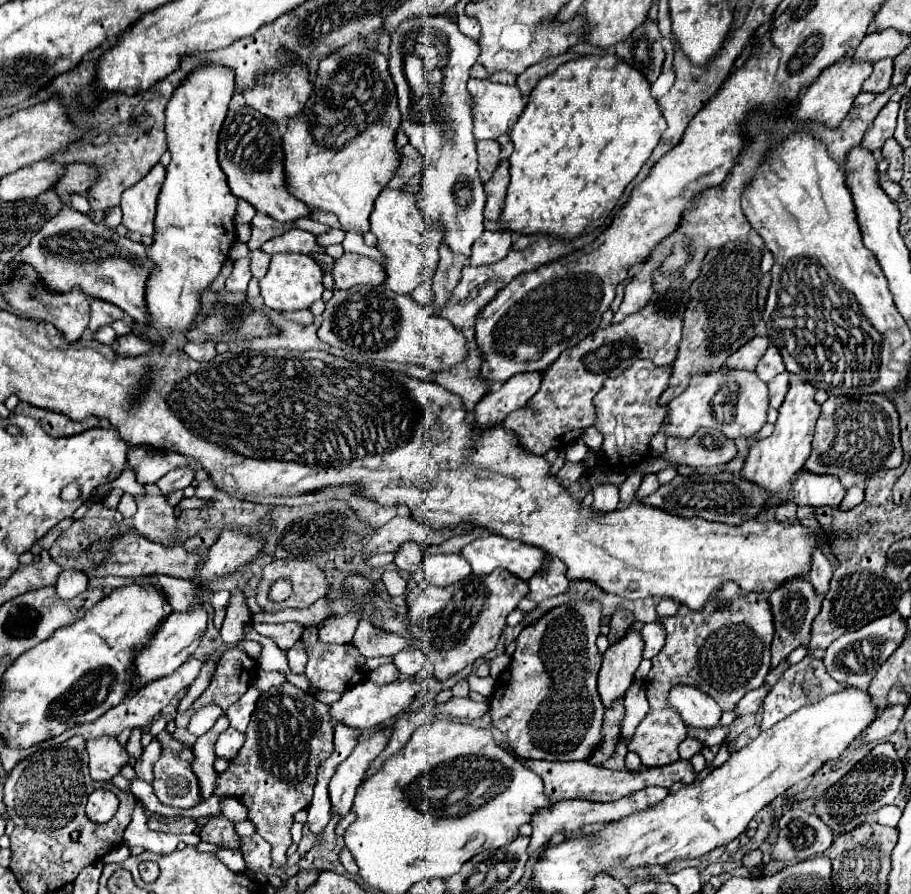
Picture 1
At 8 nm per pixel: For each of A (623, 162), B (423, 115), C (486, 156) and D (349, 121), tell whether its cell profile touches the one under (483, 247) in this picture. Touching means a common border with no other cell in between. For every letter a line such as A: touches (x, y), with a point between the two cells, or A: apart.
A: touches (498, 229)
B: touches (474, 242)
C: apart
D: apart

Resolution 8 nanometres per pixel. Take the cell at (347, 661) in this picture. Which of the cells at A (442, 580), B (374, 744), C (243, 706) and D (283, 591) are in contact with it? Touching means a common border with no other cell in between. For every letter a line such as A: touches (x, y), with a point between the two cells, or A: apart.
A: apart
B: apart
C: apart
D: apart

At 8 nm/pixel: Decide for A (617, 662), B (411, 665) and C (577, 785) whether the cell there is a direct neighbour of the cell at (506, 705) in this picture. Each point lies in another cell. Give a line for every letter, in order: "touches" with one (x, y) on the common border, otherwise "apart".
A: touches (596, 684)
B: apart
C: touches (553, 760)

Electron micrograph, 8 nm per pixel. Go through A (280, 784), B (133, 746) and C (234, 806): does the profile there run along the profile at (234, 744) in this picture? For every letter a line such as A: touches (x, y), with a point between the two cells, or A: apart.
A: touches (240, 748)
B: apart
C: apart

